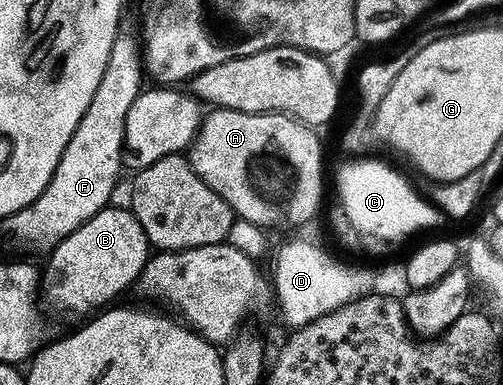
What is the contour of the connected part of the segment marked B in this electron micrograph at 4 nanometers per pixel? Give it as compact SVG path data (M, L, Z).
M109 204L90 216L47 255L48 267L42 270L42 298L50 309L60 314L91 315L115 303L119 299L116 297L139 278L150 257L148 237L131 209L116 205Z

